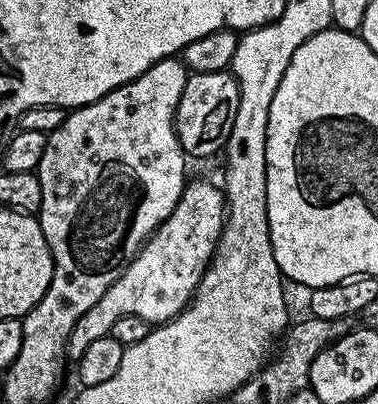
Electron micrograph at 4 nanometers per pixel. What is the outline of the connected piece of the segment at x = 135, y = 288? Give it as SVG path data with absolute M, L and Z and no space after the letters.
M193 180L184 187L183 197L177 202L173 214L161 222L159 229L143 243L113 286L109 286L102 298L85 310L77 326L73 326L66 351L72 361L78 362L89 342L111 335L117 318L137 314L137 318L145 318L151 325L158 326L175 319L191 303L195 289L203 281L203 273L216 254L225 219L223 192L207 180Z

